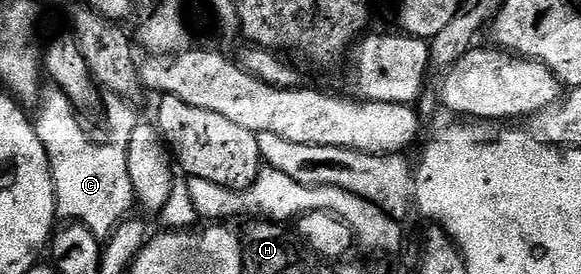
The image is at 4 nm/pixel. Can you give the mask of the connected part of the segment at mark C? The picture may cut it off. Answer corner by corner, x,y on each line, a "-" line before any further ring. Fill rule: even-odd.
58,87
50,88
42,90
39,118
36,116
33,124
49,155
49,167
55,184
56,214
64,222
84,225
93,231
95,237
107,239
130,214
127,212
131,209
131,203
136,202
127,166
127,144
137,124
135,113
131,110
134,108
122,97
111,95
106,98
111,141
98,145
83,130
79,122
80,114
70,99

